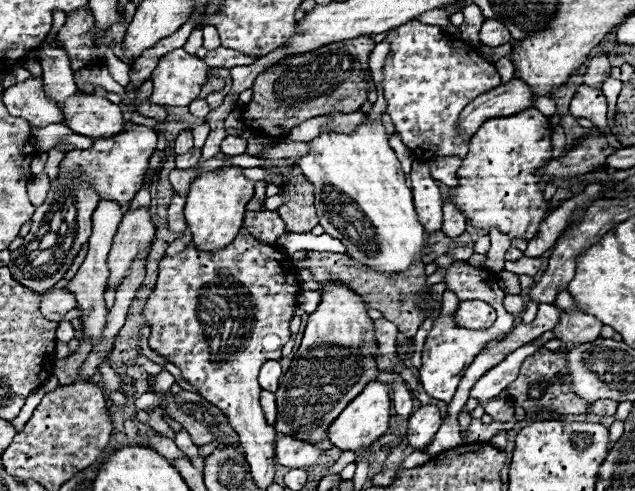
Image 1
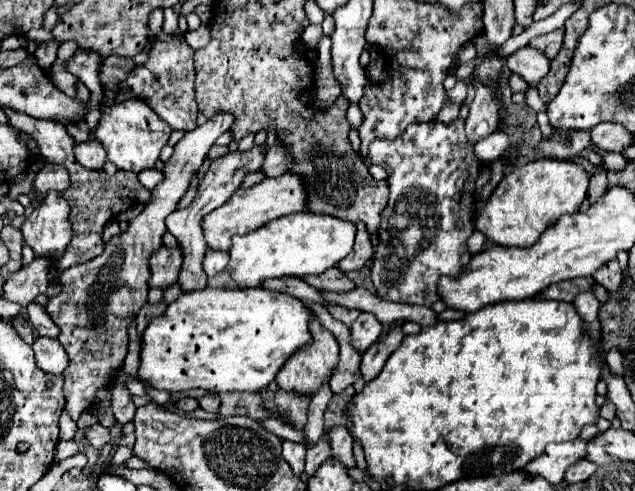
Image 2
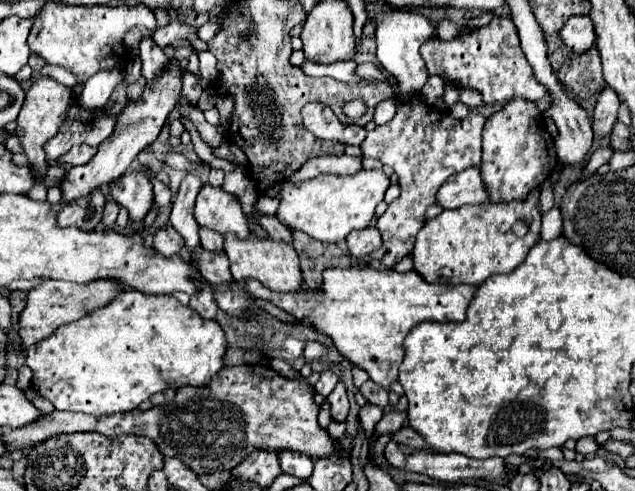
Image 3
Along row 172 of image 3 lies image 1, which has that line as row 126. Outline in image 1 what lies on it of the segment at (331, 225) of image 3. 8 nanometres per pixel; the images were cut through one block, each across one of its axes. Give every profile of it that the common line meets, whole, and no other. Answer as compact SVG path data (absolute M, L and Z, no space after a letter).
M380 116L376 120L364 118L350 134L324 130L320 136L316 136L316 140L310 140L308 146L310 152L300 158L300 170L314 186L314 206L318 208L320 226L326 230L326 234L346 244L350 258L356 258L380 272L392 274L404 272L416 256L422 256L420 250L426 246L426 232L416 220L412 192L406 186L406 176L400 168L400 160L388 144L388 134Z

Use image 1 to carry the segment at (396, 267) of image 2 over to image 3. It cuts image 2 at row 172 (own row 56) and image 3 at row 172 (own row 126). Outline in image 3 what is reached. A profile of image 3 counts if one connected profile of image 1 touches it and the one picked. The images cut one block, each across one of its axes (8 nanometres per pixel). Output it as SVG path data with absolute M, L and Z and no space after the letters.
M420 96L410 102L397 101L396 108L392 122L376 126L372 132L368 132L360 146L364 156L372 156L382 164L390 164L398 174L398 184L402 188L400 198L388 204L386 212L376 220L386 248L382 258L386 268L392 268L398 260L412 252L414 238L426 222L424 212L436 202L436 190L446 182L446 178L464 170L466 166L480 166L480 142L486 122L486 118L476 112L470 112L464 120L456 120L450 112L440 112L426 106Z

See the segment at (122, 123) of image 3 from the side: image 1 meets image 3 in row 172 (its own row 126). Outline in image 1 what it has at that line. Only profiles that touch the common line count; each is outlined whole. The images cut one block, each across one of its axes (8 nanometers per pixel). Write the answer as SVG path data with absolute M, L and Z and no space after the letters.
M74 94L62 104L64 122L72 132L90 138L114 136L124 128L122 112L106 98L90 94Z

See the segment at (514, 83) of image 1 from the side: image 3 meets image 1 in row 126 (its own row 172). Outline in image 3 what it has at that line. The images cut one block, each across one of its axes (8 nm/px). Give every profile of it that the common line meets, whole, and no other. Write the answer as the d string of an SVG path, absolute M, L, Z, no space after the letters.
M478 168L462 170L444 182L436 194L436 204L444 210L454 210L466 204L482 204L488 200L484 194L484 182L480 178Z

